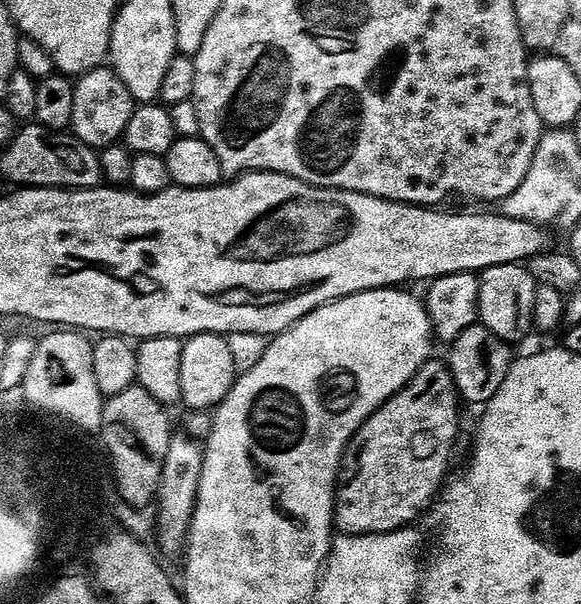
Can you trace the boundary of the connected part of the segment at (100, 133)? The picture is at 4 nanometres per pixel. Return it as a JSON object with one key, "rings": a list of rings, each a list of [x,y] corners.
{"rings":[[[101,65],[88,71],[75,80],[74,117],[71,134],[80,139],[86,146],[95,149],[117,146],[126,133],[126,125],[130,125],[130,117],[134,117],[137,102],[130,89],[116,76],[111,66]]]}

